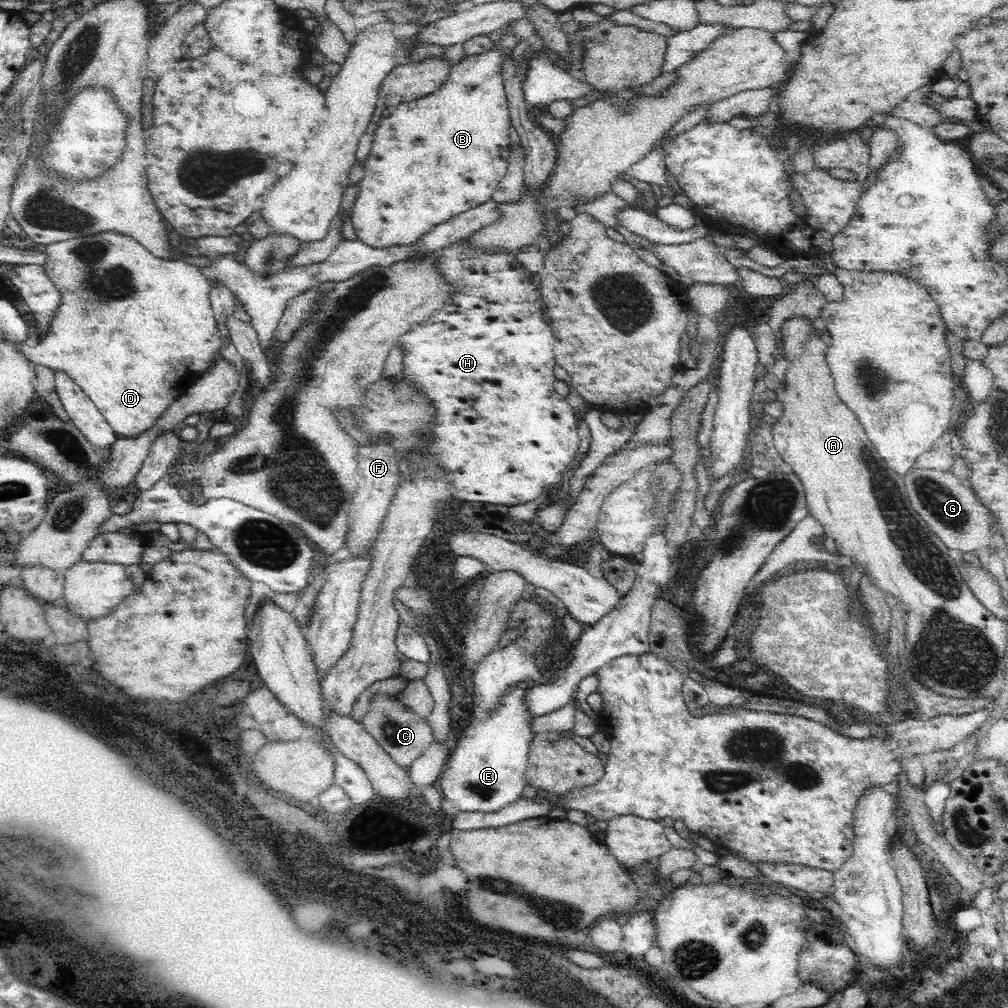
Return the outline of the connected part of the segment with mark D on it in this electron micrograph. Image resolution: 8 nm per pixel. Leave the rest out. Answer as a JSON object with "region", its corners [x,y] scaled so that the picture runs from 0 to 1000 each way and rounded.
{"region":[[[101,232],[101,234],[91,234],[91,236],[75,236],[74,239],[56,240],[46,244],[41,249],[42,252],[46,253],[44,260],[41,260],[41,267],[60,296],[59,301],[53,306],[47,317],[47,325],[43,329],[36,347],[22,351],[23,356],[27,357],[31,363],[41,361],[41,363],[47,363],[47,365],[60,365],[65,368],[67,373],[85,390],[85,393],[91,398],[101,416],[105,418],[105,422],[116,435],[137,434],[141,429],[153,423],[153,418],[163,411],[163,408],[182,391],[184,386],[190,383],[194,374],[207,367],[222,343],[222,333],[216,327],[216,320],[207,299],[206,276],[198,265],[188,262],[185,258],[157,258],[147,252],[147,249],[135,240],[131,240],[128,236],[114,234],[114,232]]]}

